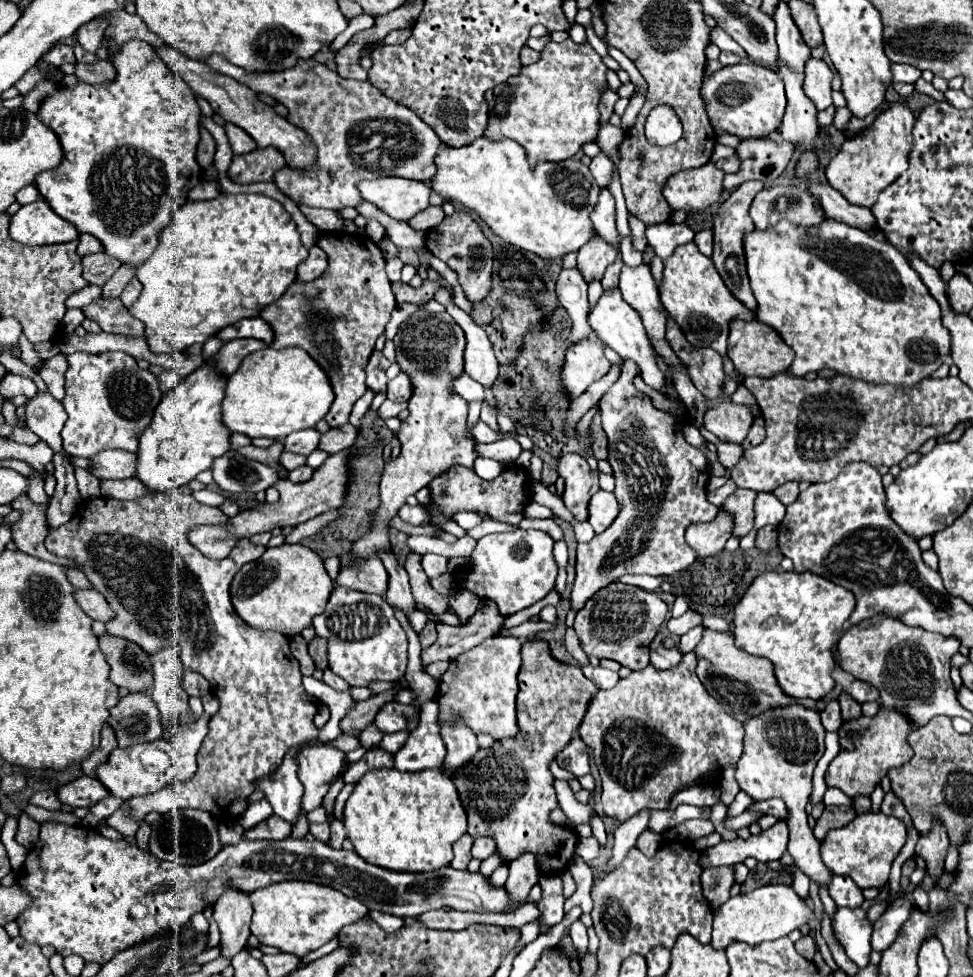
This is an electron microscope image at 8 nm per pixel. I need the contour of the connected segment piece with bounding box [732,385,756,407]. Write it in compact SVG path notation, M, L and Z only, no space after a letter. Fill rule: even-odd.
M740 385L740 387L736 389L736 393L732 395L732 401L734 401L734 403L742 403L742 405L748 405L748 407L756 403L756 401L754 401L754 395L752 395L752 393L750 393L750 391L748 391L744 385Z

